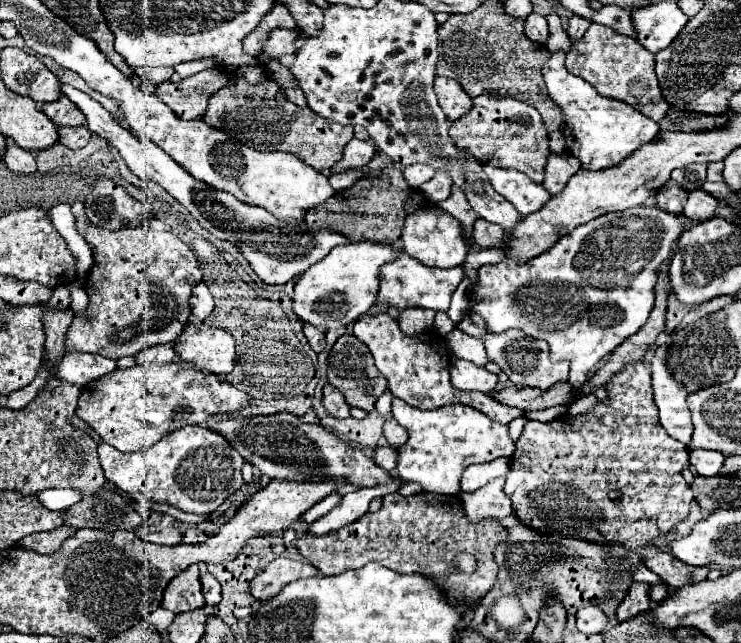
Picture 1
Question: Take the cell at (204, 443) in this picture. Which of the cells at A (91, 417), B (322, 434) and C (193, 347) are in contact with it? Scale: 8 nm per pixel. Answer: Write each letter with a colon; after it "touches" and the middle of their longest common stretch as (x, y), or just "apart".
A: touches (150, 445)
B: touches (226, 441)
C: apart

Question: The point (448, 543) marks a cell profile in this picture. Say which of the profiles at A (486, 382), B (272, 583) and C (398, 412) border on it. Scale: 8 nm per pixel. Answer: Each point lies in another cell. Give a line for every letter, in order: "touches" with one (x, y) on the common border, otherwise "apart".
A: apart
B: touches (311, 565)
C: touches (440, 493)

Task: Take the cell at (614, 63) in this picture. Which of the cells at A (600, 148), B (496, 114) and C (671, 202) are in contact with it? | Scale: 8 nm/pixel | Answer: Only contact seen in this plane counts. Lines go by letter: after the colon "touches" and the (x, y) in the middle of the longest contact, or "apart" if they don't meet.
A: touches (604, 95)
B: apart
C: apart

